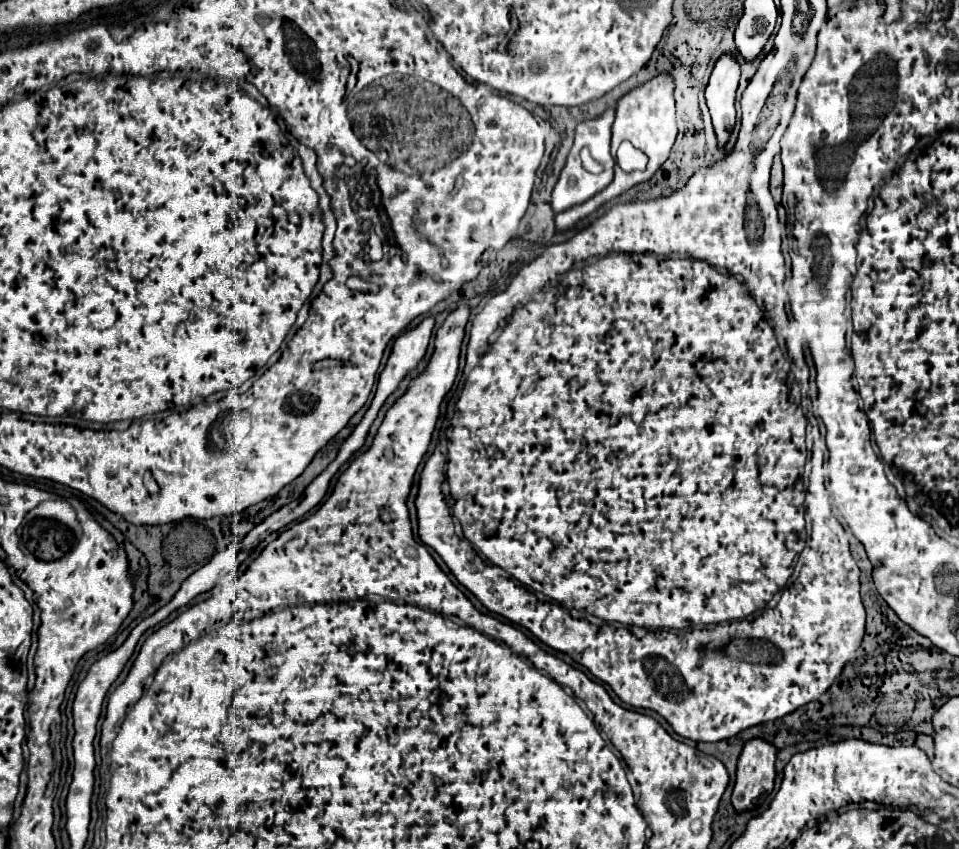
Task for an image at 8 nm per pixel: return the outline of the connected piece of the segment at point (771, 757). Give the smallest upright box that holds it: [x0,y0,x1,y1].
[731,740,775,812]

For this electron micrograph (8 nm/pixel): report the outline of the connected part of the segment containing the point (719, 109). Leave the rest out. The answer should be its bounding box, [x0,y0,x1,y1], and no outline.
[705,52,741,146]

